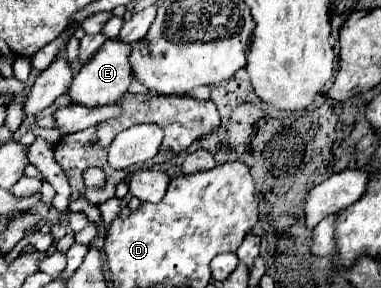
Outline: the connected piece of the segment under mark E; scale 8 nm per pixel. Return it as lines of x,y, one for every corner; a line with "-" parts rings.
116,38
106,40
104,46
74,74
72,84
68,88
68,96
72,98
72,102
86,106
86,108
96,108
96,106
106,106
106,104
118,102
128,92
128,86
132,82
128,54
134,48
142,50
142,40
134,42
134,44
126,44
126,42
120,42

